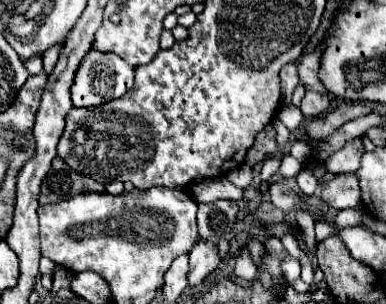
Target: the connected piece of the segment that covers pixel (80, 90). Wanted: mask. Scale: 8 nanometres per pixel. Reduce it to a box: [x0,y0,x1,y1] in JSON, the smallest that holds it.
[71,50,133,108]

